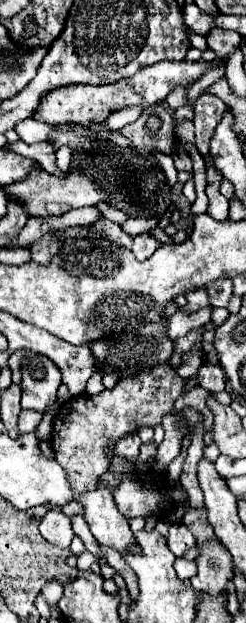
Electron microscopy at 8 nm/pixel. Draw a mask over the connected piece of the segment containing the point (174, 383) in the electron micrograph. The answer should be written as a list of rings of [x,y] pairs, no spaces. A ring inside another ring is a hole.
[[[162,364],[138,374],[136,378],[124,378],[112,390],[104,390],[98,396],[76,396],[60,408],[54,416],[52,448],[58,464],[66,470],[74,494],[92,490],[96,480],[108,470],[104,454],[106,442],[116,442],[124,434],[160,424],[162,416],[172,412],[174,400],[182,394],[182,384],[184,378],[180,378],[170,366]]]

